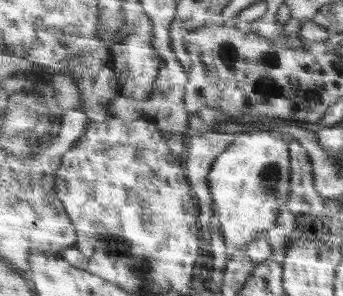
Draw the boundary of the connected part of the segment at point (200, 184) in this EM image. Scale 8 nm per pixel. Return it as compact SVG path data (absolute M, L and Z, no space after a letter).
M190 128L186 131L185 169L188 170L189 184L196 193L197 204L200 204L200 222L205 230L211 216L215 217L213 199L208 187L208 174L215 158L219 156L232 142L237 133L207 133L195 134Z

